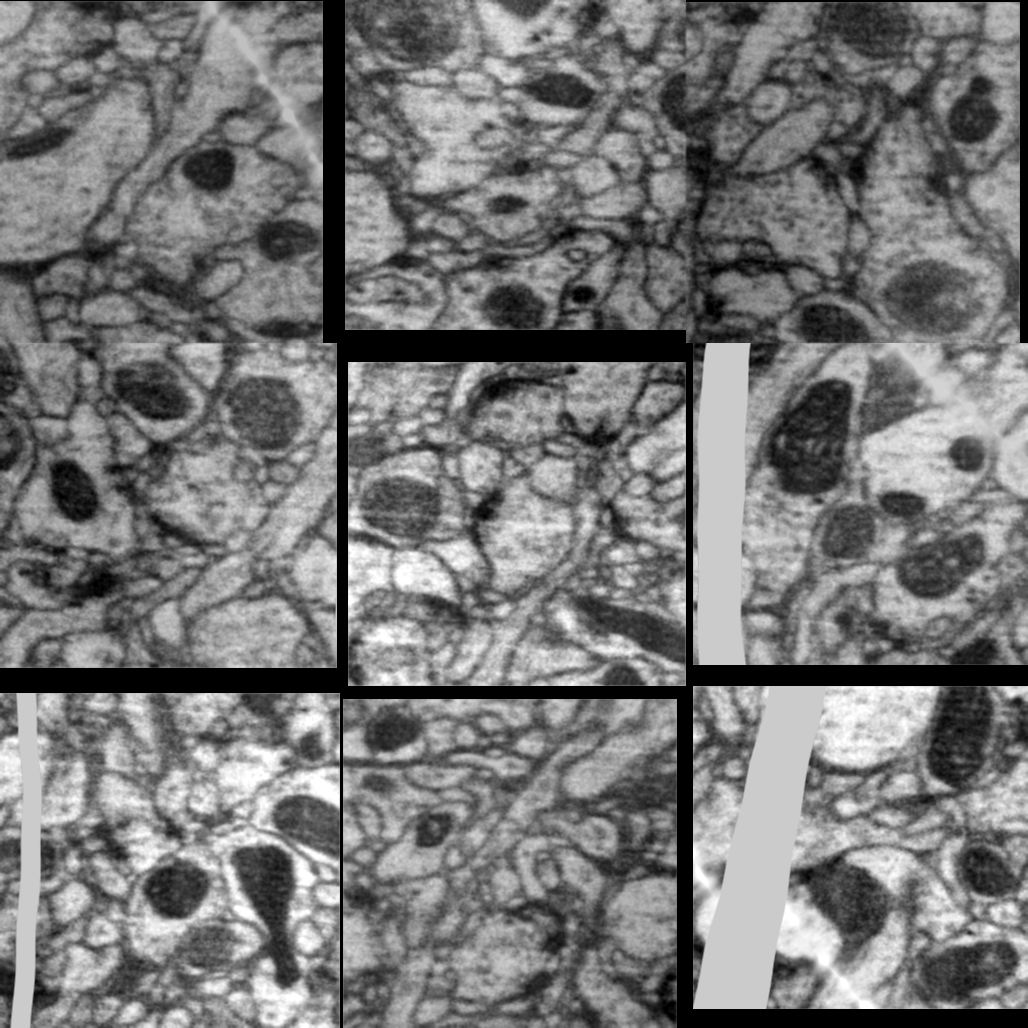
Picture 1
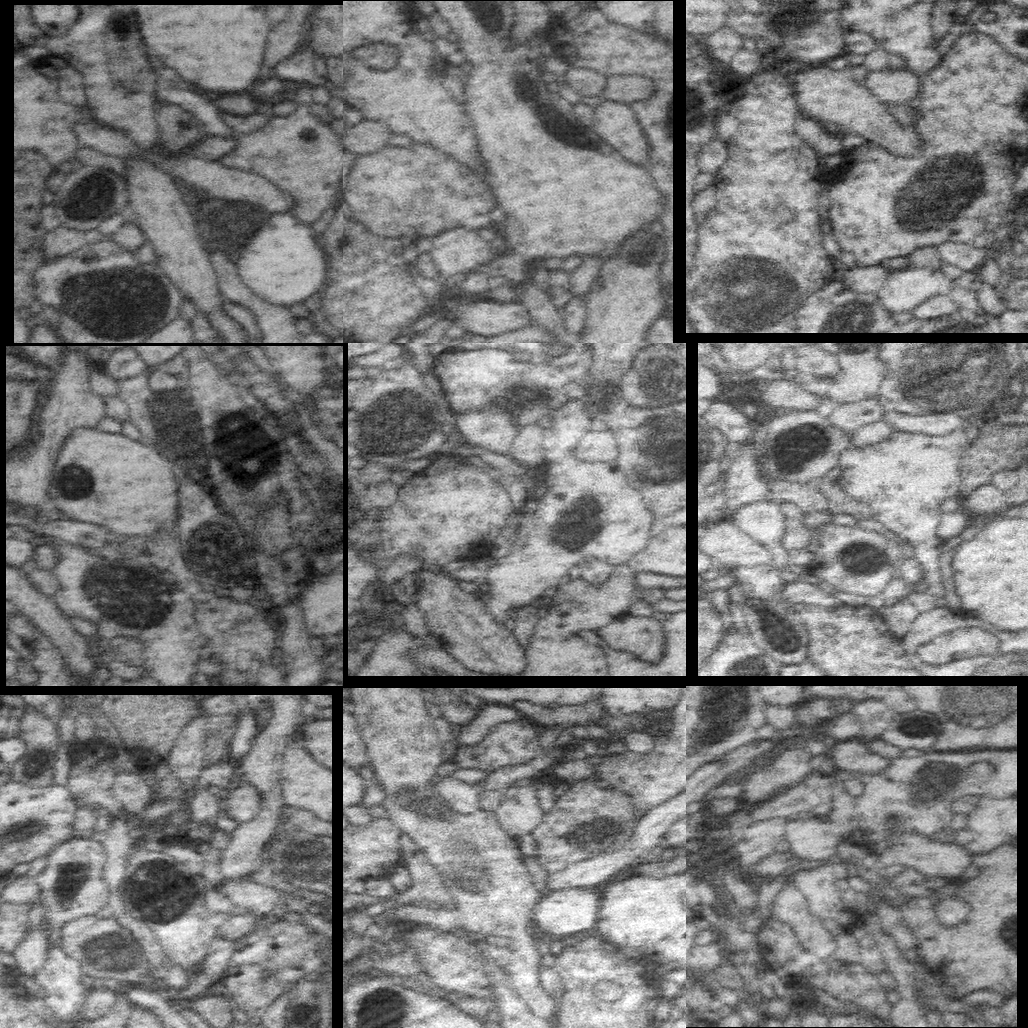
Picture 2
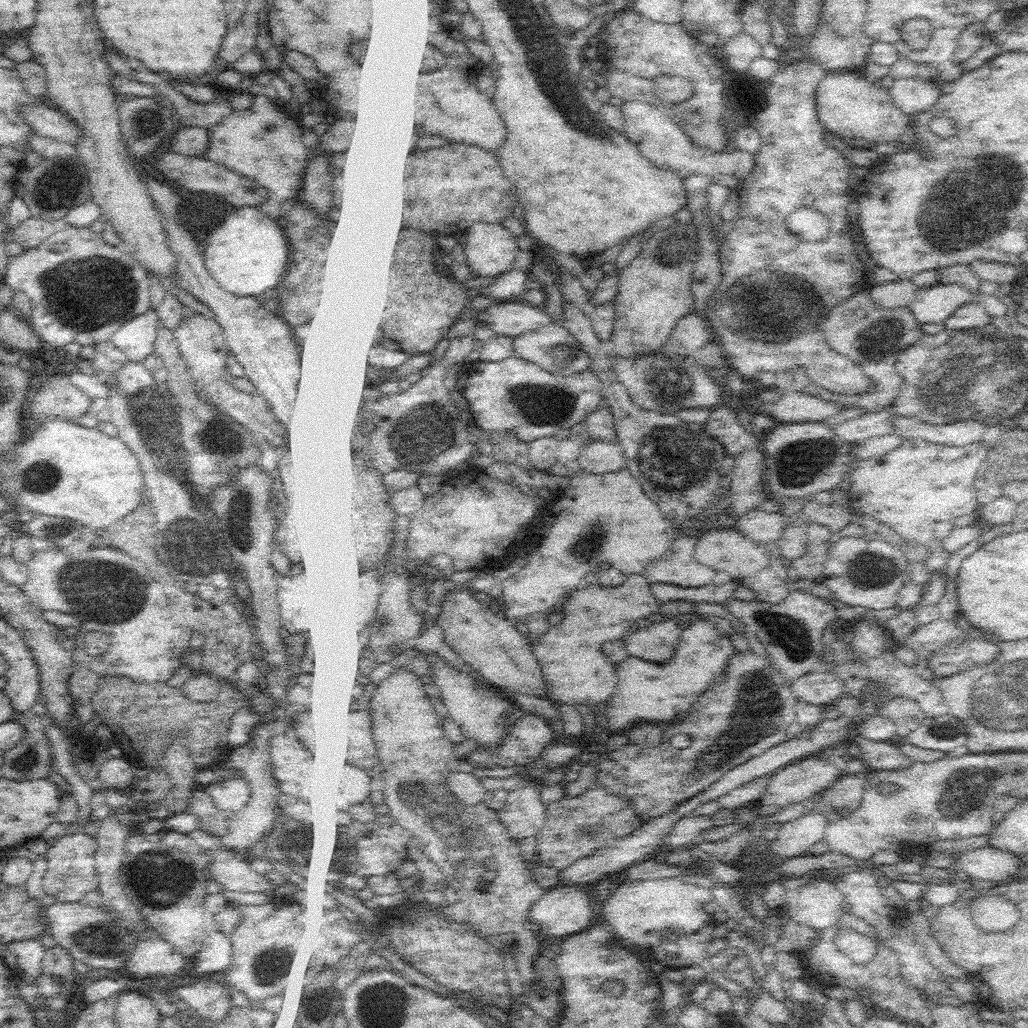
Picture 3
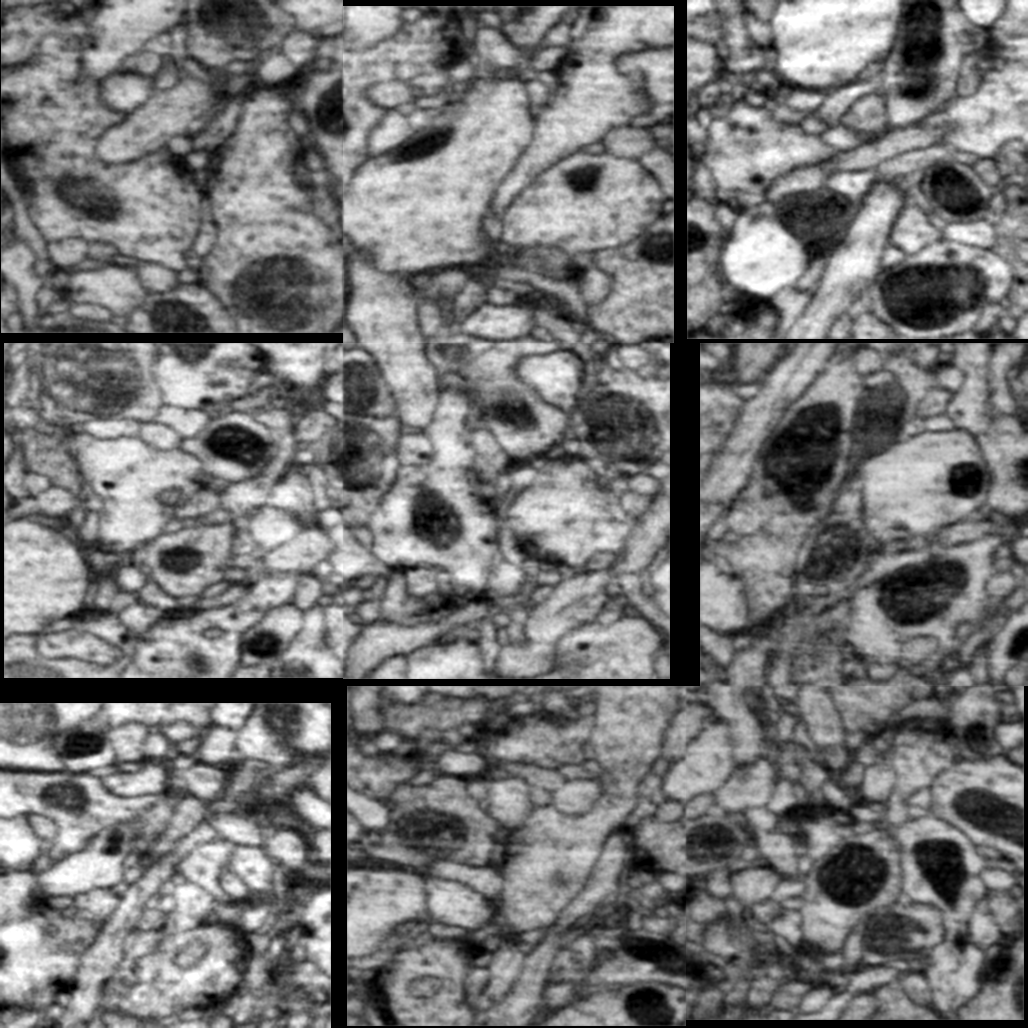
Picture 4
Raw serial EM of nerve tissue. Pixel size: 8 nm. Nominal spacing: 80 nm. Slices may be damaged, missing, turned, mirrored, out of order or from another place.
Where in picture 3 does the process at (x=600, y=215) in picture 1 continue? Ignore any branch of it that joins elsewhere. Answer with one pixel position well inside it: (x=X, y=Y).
(x=727, y=550)

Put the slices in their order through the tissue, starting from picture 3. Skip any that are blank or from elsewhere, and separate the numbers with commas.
3, 2, 4, 1

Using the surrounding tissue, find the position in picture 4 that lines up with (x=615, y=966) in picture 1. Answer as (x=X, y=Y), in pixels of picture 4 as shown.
(x=313, y=978)

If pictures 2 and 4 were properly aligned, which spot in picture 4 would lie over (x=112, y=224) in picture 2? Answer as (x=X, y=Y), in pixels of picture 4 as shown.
(x=930, y=214)

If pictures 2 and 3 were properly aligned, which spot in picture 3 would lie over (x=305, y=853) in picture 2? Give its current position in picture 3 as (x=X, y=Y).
(x=306, y=842)

